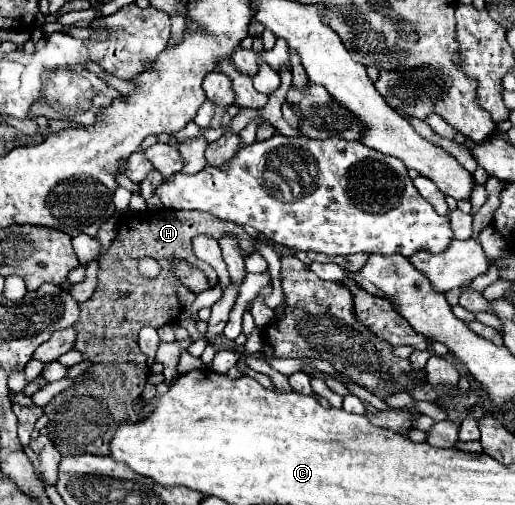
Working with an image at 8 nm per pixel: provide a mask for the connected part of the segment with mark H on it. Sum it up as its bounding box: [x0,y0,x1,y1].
[43,211,257,455]

